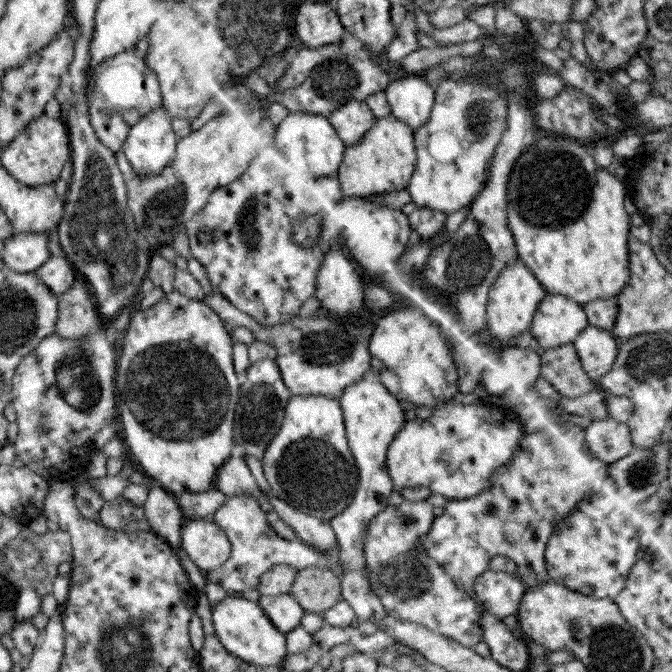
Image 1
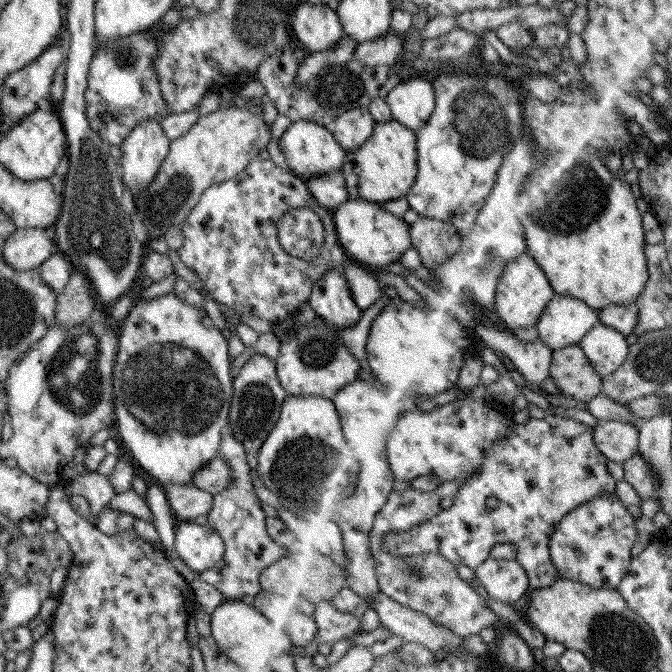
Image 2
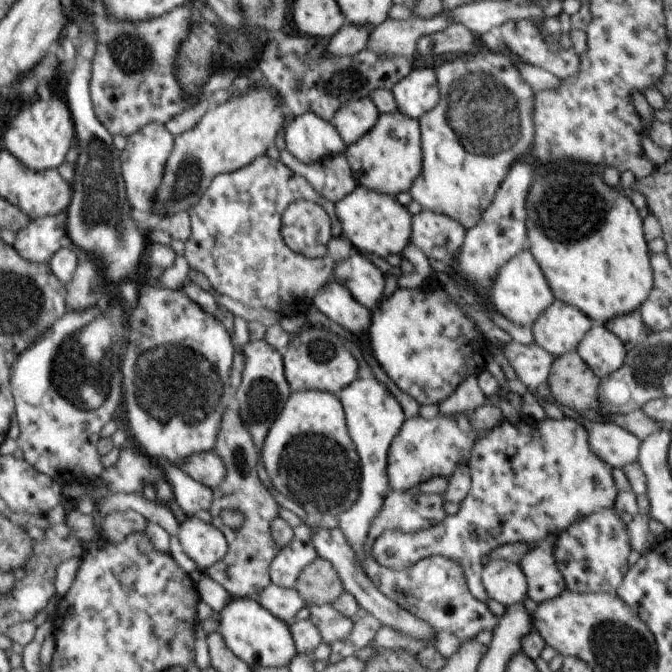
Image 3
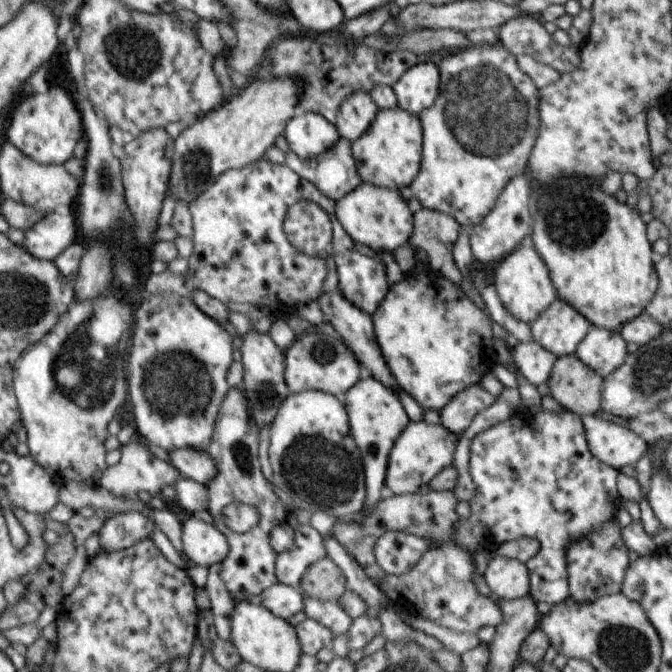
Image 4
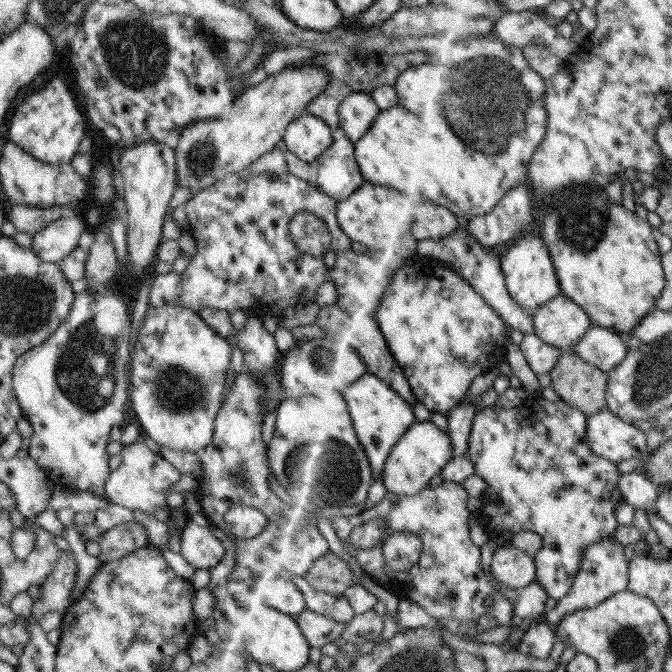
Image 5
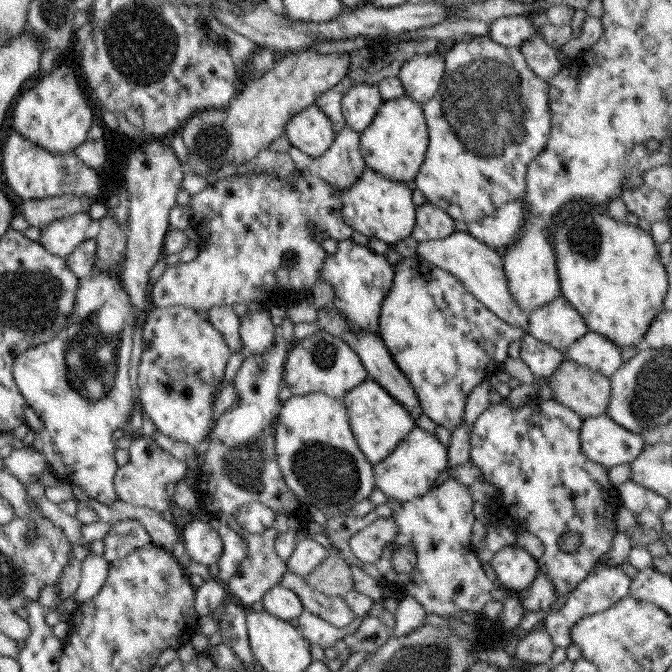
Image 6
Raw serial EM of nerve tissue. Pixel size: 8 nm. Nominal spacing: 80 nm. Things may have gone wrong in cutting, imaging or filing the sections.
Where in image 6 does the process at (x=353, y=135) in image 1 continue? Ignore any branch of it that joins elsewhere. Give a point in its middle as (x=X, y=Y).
(x=360, y=107)

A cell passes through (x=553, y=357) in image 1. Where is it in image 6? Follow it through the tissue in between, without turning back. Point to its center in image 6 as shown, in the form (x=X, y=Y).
(x=586, y=393)

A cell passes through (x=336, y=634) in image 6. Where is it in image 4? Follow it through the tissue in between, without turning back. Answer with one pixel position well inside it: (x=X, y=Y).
(x=313, y=637)

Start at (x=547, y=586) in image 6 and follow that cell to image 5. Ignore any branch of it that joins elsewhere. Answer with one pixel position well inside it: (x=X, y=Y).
(x=529, y=604)

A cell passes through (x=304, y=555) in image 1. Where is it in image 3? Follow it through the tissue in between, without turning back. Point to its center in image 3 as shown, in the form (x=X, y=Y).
(x=244, y=571)

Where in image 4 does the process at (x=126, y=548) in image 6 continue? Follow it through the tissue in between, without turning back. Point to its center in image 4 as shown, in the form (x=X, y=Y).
(x=130, y=528)

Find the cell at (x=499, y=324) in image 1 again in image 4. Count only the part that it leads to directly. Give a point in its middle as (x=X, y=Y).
(x=522, y=282)

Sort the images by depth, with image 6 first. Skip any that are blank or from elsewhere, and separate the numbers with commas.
6, 5, 4, 3, 2, 1

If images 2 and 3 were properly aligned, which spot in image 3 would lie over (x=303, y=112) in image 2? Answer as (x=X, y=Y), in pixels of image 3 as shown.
(x=306, y=107)

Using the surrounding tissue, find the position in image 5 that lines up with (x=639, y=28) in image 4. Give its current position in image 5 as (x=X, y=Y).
(x=641, y=23)

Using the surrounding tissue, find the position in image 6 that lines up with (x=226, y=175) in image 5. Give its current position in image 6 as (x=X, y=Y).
(x=228, y=170)

